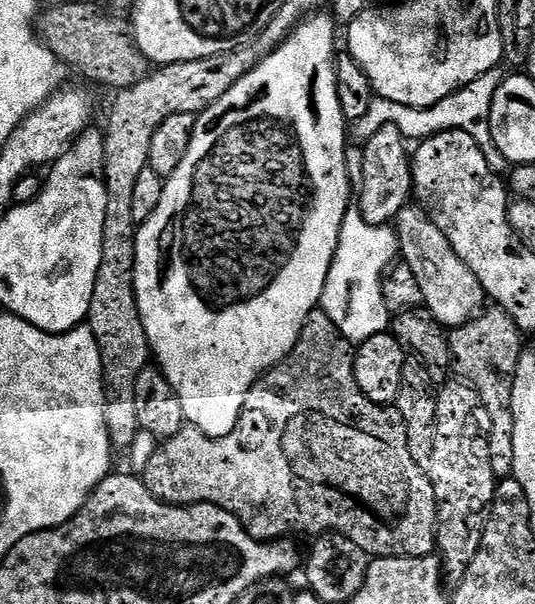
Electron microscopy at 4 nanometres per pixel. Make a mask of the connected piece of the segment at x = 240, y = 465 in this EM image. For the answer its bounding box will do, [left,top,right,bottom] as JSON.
[142,309,436,558]

